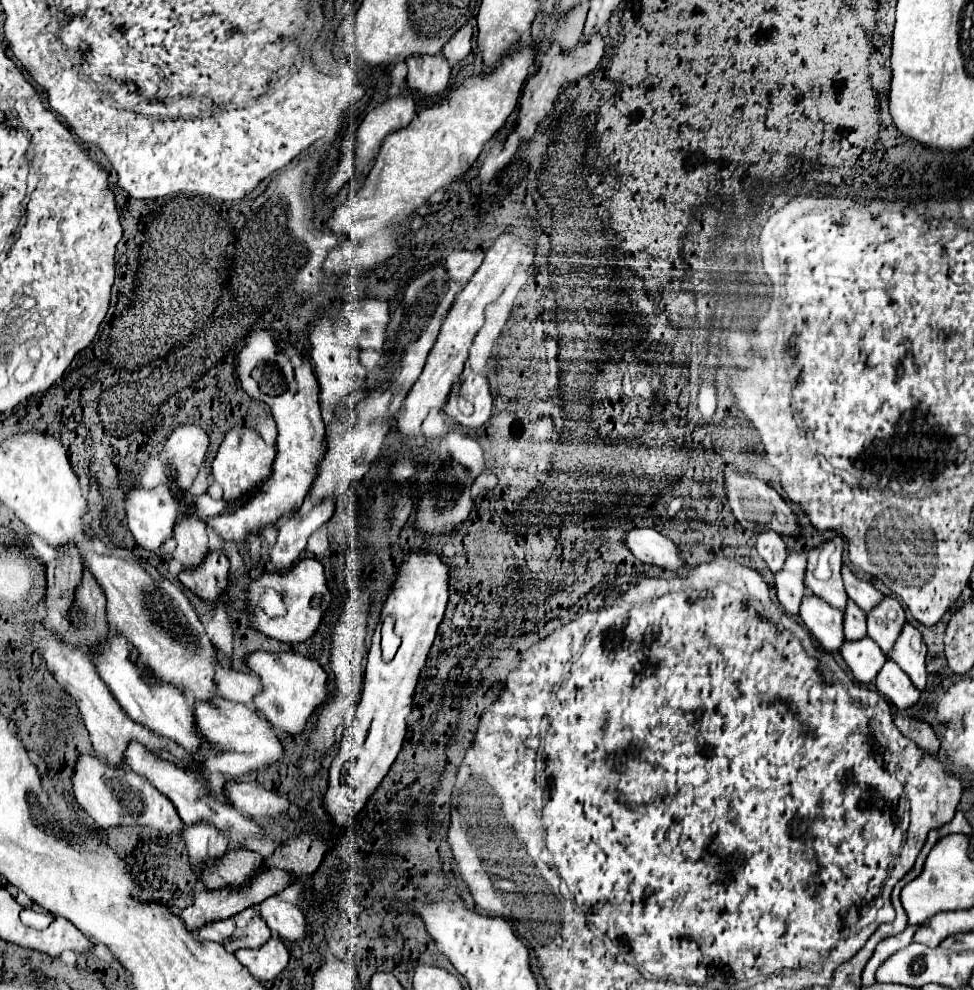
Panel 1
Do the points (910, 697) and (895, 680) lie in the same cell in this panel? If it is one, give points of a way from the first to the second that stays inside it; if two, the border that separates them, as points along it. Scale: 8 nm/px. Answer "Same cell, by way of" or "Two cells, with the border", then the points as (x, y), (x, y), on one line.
Same cell, by way of (901, 688)

